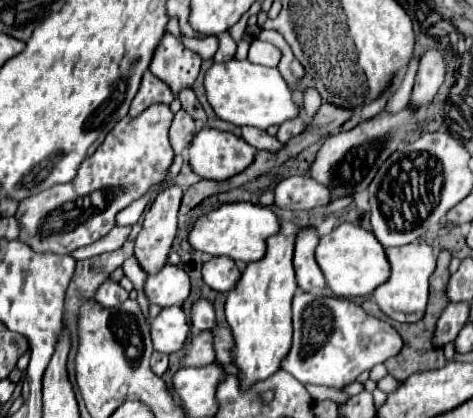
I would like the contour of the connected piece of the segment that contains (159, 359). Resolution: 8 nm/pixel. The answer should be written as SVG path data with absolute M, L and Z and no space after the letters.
M154 351L154 353L152 353L152 359L150 359L150 367L152 367L152 371L154 371L158 377L162 377L164 371L168 369L168 355Z

